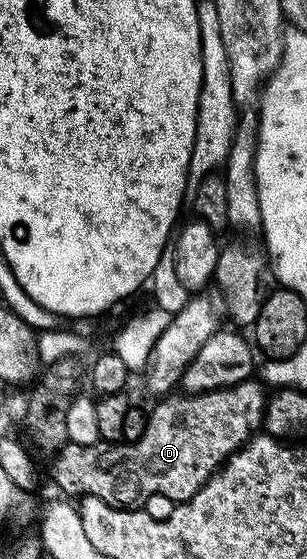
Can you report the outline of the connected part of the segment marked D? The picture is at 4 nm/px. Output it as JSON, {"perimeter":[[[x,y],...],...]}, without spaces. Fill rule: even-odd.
{"perimeter":[[[248,380],[219,390],[190,393],[188,396],[184,393],[174,393],[172,396],[162,397],[158,401],[161,403],[153,411],[148,411],[141,446],[133,442],[94,446],[66,442],[52,455],[54,484],[65,494],[90,494],[107,505],[118,508],[140,507],[149,497],[156,494],[167,496],[176,504],[186,502],[191,496],[195,496],[195,492],[199,492],[199,488],[205,486],[209,477],[216,474],[236,450],[241,449],[262,429],[267,393],[265,394],[266,387],[260,381],[255,381],[257,380]]]}

